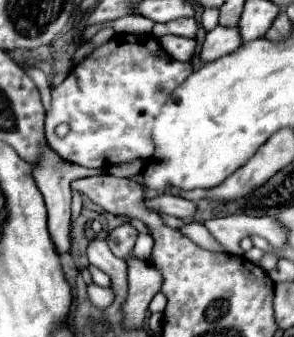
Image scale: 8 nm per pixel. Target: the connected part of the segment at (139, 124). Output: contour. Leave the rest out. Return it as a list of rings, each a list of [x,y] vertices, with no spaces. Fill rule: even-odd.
[[[115,35],[101,47],[97,47],[91,55],[87,55],[73,71],[65,77],[63,83],[53,87],[51,109],[45,119],[45,137],[47,143],[67,161],[83,165],[83,167],[111,167],[119,163],[129,163],[135,159],[149,159],[155,153],[155,145],[151,139],[153,121],[159,115],[161,107],[169,99],[171,91],[181,85],[193,73],[191,63],[183,63],[173,59],[157,39],[149,35]],[[57,125],[69,125],[67,137],[57,137]]]

